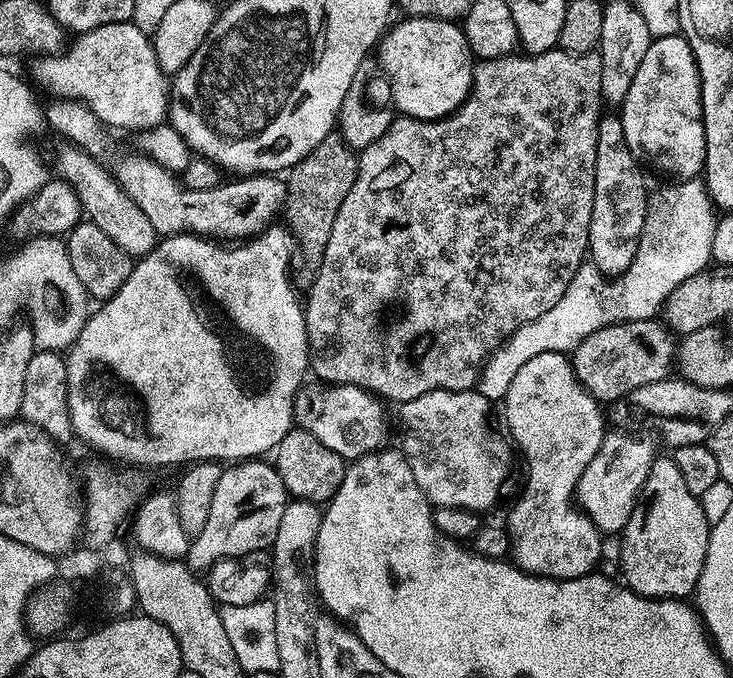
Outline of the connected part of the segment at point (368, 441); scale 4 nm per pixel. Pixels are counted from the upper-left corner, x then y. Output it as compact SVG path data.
M349 384L308 387L301 387L296 395L292 414L295 423L314 434L322 446L334 450L334 454L338 454L345 462L370 456L385 447L384 435L388 432L388 424L384 421L385 405L371 392Z

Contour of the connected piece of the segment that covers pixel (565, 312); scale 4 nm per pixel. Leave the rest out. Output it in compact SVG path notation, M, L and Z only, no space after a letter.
M700 178L681 180L673 183L672 186L673 188L660 188L657 192L653 191L649 195L646 218L640 235L640 245L636 247L636 253L627 270L615 278L607 280L605 274L595 264L591 262L581 264L580 269L574 274L574 278L570 278L570 286L566 286L566 294L562 294L562 298L558 298L558 302L554 302L554 306L550 306L550 310L546 310L546 314L542 314L540 318L536 318L532 322L526 322L517 332L512 333L488 357L488 362L484 365L478 381L478 391L485 401L503 401L504 395L510 390L510 382L514 382L514 374L518 374L518 369L538 354L547 352L571 354L584 339L600 328L606 328L609 325L615 326L621 322L651 320L659 317L666 298L670 298L670 294L678 286L682 286L682 282L686 282L686 278L705 271L709 267L712 260L712 239L717 217L712 216L714 208L709 201L704 181Z

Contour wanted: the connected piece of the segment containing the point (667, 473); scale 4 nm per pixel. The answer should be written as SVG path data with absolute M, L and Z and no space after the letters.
M660 454L657 455L656 461L650 466L650 474L646 478L646 482L642 486L640 496L636 500L634 510L630 514L630 518L626 522L624 531L619 537L620 540L620 572L624 575L623 583L631 588L638 596L649 596L652 600L678 600L681 598L688 598L695 593L696 583L702 574L702 566L706 562L706 550L708 549L708 534L710 525L706 514L700 505L700 497L690 494L690 490L686 487L686 482L682 479L682 474L678 470L678 466L674 466L671 455Z

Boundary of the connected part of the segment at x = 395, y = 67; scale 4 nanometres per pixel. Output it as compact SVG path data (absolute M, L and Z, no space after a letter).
M408 16L401 24L395 24L385 31L378 45L380 64L384 67L385 74L392 79L391 103L395 111L416 120L443 120L452 115L472 89L474 57L468 48L463 27L450 20L435 20L425 16Z

